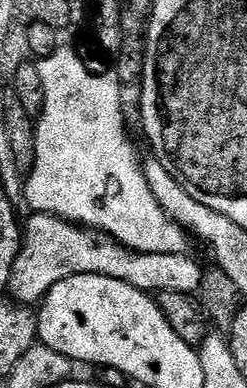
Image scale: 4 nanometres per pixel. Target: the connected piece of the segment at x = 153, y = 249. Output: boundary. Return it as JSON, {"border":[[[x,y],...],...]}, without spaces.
{"border":[[[58,46],[49,55],[44,56],[36,64],[39,78],[43,85],[43,107],[41,114],[35,119],[35,161],[33,171],[30,172],[24,180],[25,202],[30,212],[39,215],[54,215],[67,223],[80,225],[85,229],[92,229],[94,232],[100,233],[102,236],[108,237],[114,243],[120,243],[122,247],[128,247],[130,251],[142,251],[143,253],[175,253],[182,254],[186,250],[185,241],[182,236],[181,227],[177,226],[172,219],[169,219],[159,203],[152,196],[151,189],[148,188],[148,183],[145,180],[142,164],[138,161],[133,153],[132,147],[129,145],[130,136],[127,134],[125,126],[125,118],[121,112],[121,92],[116,89],[110,89],[106,95],[101,95],[101,87],[110,86],[111,79],[105,75],[92,75],[85,68],[85,63],[72,51],[69,47]]]}

